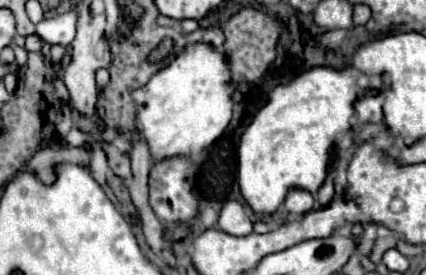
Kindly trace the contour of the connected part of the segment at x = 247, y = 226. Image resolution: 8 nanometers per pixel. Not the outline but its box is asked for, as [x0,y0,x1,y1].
[219,201,253,235]

